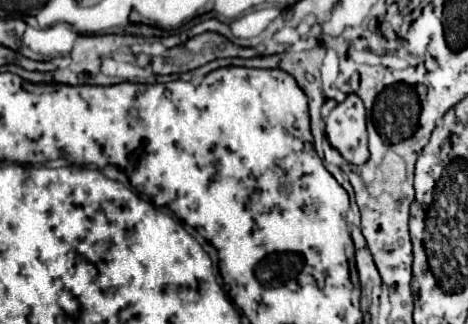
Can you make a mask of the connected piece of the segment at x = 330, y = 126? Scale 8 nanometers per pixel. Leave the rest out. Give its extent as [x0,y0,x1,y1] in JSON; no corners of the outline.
[325,95,369,165]

